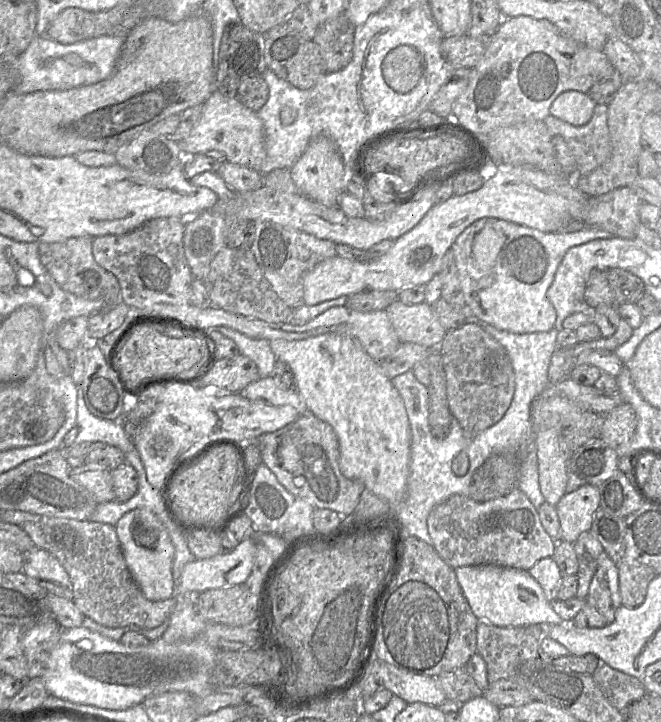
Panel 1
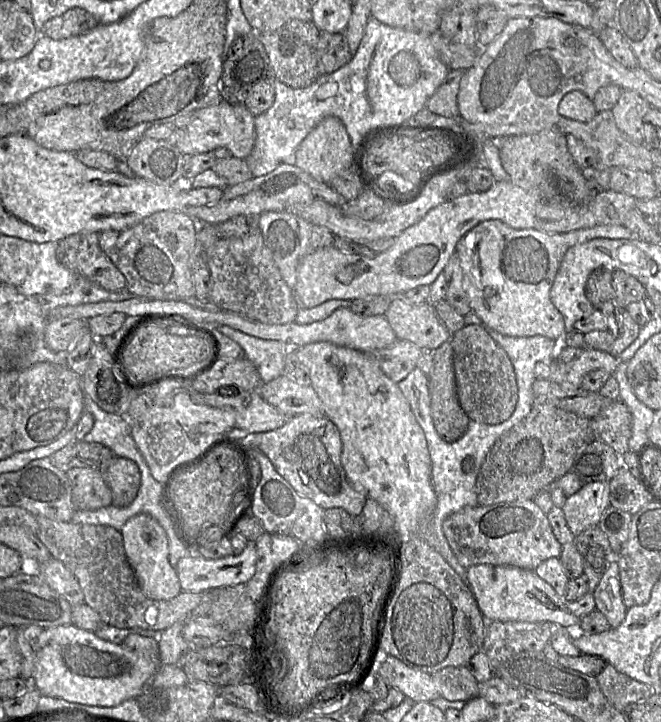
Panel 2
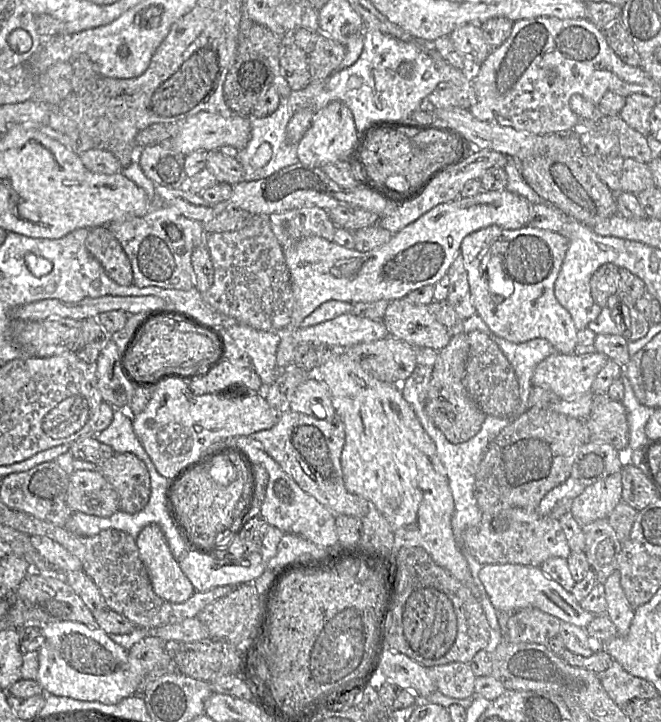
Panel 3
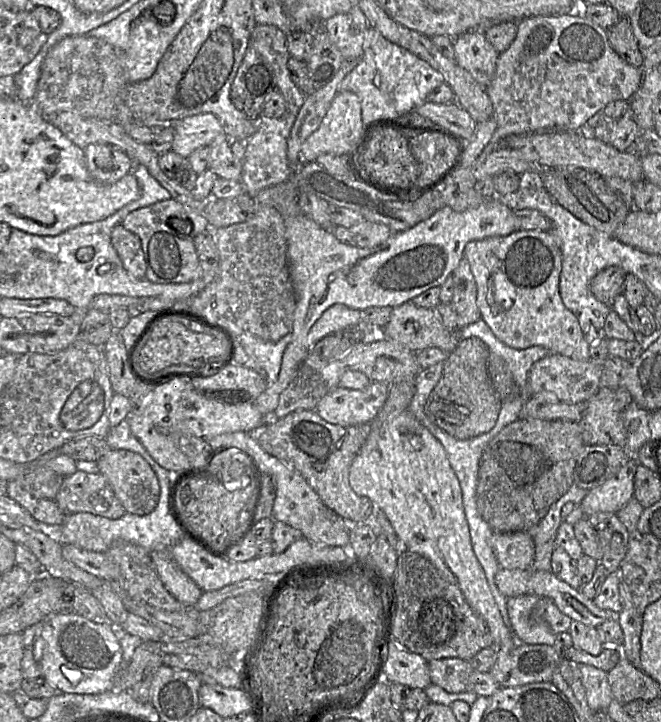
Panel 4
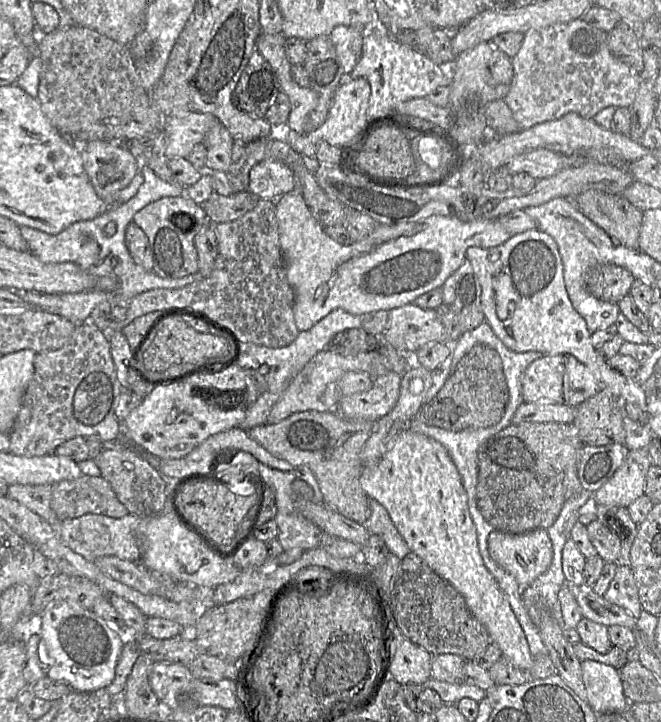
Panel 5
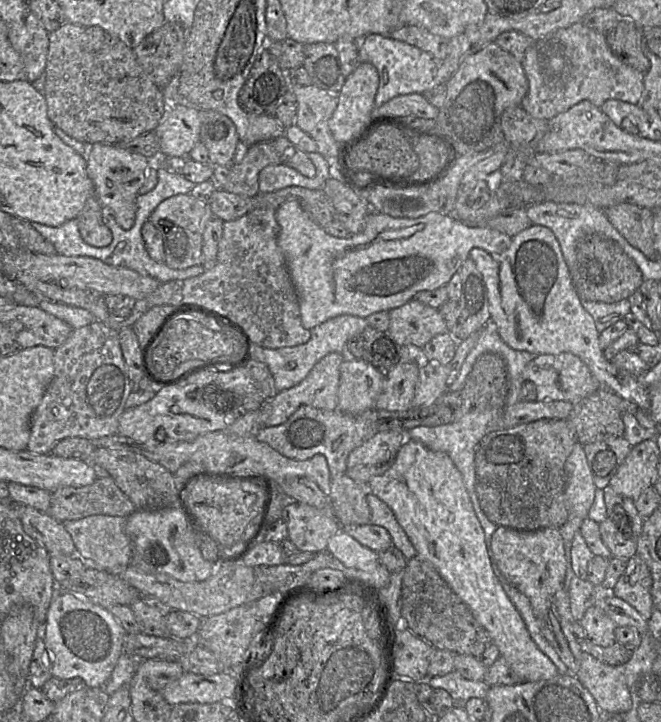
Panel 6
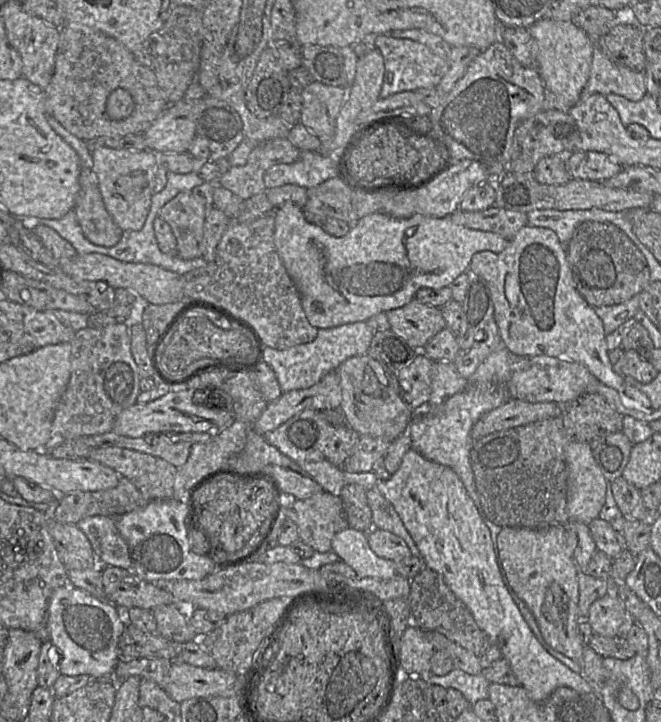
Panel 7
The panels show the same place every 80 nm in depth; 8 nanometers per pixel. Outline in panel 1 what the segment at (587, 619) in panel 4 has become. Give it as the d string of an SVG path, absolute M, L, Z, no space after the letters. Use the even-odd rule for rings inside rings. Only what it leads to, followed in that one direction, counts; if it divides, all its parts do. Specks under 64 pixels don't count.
M463 566L455 569L458 583L479 621L498 627L537 624L559 625L563 620L553 610L540 584L526 570L501 566Z

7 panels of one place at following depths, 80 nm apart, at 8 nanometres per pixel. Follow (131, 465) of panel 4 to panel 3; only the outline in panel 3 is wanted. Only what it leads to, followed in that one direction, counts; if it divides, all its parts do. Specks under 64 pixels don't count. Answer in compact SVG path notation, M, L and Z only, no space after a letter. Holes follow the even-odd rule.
M114 454L97 467L116 491L121 511L135 514L147 505L150 475L146 465L134 454Z

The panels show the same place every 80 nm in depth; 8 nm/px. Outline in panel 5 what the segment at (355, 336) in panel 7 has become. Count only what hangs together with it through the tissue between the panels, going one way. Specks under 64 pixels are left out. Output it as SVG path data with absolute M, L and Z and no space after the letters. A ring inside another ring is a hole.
M336 308L319 320L311 329L300 331L297 338L287 346L271 348L255 343L245 343L244 349L258 360L261 365L268 366L266 380L268 390L283 393L289 382L318 352L326 349L331 338L338 332L350 328L362 327L361 315L354 315L342 308Z

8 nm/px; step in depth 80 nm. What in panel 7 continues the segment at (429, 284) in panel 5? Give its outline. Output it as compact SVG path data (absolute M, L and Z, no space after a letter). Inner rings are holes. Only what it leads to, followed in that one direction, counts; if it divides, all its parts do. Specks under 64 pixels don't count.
M286 202L282 207L277 209L273 215L275 220L274 244L277 253L300 294L302 307L309 323L318 329L331 328L358 321L367 321L371 316L377 313L400 308L413 300L416 292L421 288L441 289L443 287L449 287L460 274L465 273L469 269L472 256L475 253L491 251L498 254L501 253L510 242L510 240L494 232L457 225L448 217L437 218L425 215L414 215L410 218L395 218L384 213L372 213L360 218L355 224L350 225L350 231L345 236L334 237L328 234L323 226L308 222L302 209L293 202Z

